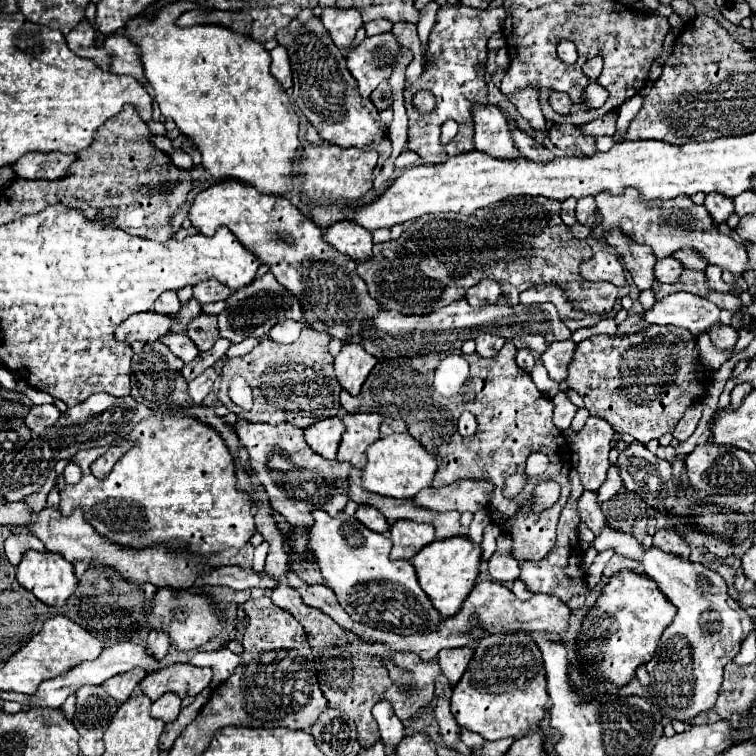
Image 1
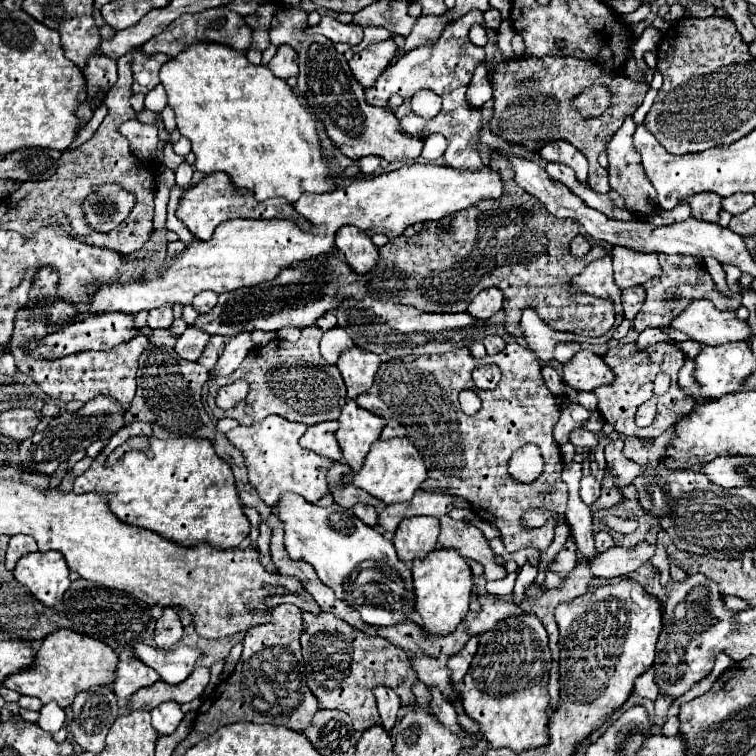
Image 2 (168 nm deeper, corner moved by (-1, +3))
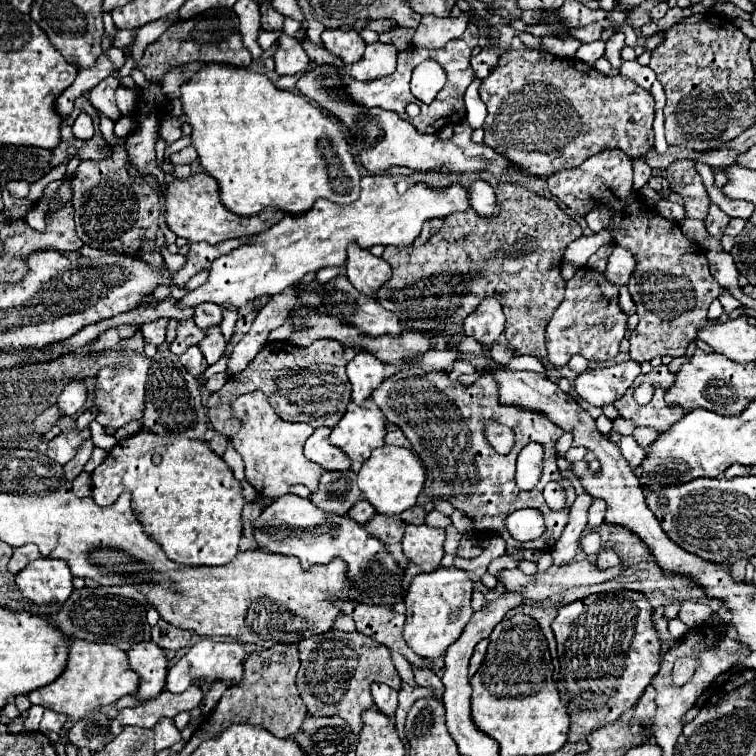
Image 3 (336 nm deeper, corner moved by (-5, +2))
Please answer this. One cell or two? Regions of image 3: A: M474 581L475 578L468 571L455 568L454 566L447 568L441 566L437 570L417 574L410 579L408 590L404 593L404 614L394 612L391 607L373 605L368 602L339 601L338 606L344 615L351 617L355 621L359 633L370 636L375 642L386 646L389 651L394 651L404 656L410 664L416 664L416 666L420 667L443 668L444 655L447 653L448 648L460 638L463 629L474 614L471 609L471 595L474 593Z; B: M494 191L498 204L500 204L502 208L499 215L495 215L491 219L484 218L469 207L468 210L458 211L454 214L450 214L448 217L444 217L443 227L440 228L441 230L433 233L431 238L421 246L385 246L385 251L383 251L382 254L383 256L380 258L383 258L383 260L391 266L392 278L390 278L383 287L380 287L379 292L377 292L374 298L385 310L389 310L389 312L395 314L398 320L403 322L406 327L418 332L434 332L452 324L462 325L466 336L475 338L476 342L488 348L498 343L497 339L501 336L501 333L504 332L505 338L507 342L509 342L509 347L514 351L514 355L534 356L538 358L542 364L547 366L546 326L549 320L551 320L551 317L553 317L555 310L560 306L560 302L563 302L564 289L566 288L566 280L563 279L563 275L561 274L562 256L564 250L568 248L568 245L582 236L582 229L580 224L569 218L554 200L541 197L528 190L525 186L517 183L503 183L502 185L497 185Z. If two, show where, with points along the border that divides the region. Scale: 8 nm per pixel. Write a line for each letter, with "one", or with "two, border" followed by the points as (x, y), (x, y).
A: two, border (404, 614), (402, 627), (404, 641), (423, 658), (434, 659), (440, 656), (443, 657)
B: two, border (462, 324), (461, 322), (485, 297), (492, 295), (502, 308), (505, 319), (504, 331)

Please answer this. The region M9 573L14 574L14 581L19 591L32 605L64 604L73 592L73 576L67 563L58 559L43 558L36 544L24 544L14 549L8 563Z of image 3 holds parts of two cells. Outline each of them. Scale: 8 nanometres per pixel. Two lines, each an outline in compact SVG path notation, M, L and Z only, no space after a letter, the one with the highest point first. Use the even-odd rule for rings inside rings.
M33 543L24 544L24 546L14 549L13 556L8 563L9 573L19 575L23 568L40 557L41 553L37 545Z
M37 558L14 575L19 591L32 605L64 604L73 592L73 576L67 563Z

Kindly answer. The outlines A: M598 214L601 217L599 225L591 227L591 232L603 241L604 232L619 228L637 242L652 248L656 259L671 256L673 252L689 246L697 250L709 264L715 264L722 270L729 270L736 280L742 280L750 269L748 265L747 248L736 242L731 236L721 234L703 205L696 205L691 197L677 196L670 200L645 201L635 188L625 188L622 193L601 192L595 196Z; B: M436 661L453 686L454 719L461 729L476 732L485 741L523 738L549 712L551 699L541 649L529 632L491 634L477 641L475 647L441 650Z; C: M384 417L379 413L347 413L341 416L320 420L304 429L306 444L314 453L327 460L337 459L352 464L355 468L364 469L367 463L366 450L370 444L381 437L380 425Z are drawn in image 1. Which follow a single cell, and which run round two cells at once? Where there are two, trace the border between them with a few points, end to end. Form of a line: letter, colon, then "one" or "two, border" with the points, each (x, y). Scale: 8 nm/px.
A: one
B: two, border (473, 647), (471, 658), (454, 686)
C: two, border (340, 416), (344, 430), (341, 433), (336, 451), (337, 458)

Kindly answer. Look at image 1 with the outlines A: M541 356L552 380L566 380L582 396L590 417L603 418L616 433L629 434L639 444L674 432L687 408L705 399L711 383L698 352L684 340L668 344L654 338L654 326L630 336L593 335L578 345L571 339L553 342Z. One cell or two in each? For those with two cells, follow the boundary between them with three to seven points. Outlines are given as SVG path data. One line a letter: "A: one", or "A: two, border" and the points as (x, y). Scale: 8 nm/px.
A: two, border (576, 345), (573, 357), (568, 364), (567, 380)

